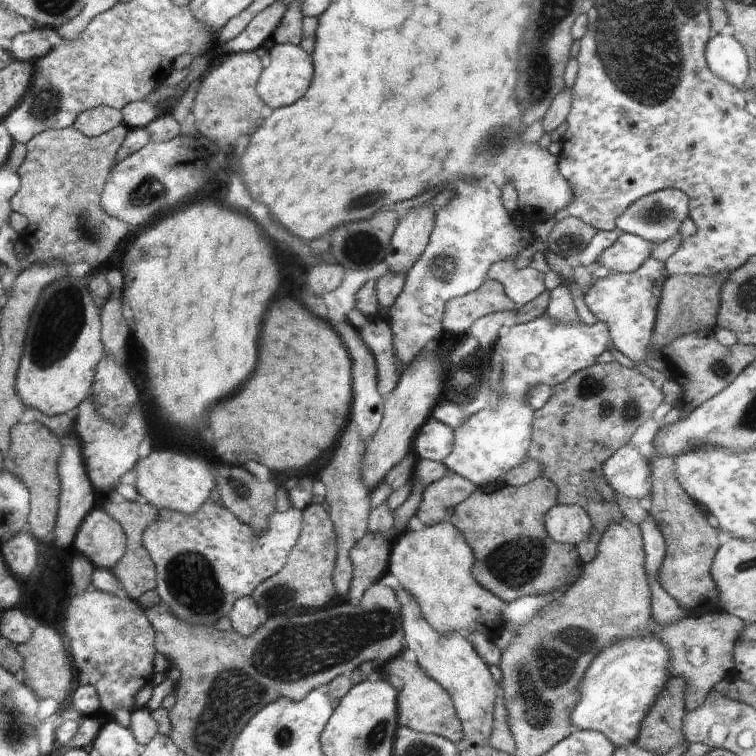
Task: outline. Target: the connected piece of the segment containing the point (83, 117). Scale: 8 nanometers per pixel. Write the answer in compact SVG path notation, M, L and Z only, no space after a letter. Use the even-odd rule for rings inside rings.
M98 106L78 114L73 126L76 130L82 132L84 136L95 137L122 123L123 116L120 110Z

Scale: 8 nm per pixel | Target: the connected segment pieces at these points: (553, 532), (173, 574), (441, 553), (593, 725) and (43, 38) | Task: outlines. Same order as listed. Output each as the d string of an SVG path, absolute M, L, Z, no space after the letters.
M554 504L544 514L544 524L554 542L572 546L586 542L593 532L590 517L576 504Z
M204 502L194 514L186 516L168 508L160 509L158 518L147 526L142 534L142 544L155 564L155 588L162 602L172 610L174 616L188 624L214 626L218 620L226 618L234 602L242 596L249 596L264 580L278 574L286 562L288 554L296 546L302 532L302 513L294 507L284 512L274 511L268 520L268 530L254 534L252 528L236 518L222 502Z
M442 520L432 526L414 524L407 528L392 543L387 572L398 578L402 590L412 594L426 622L440 634L480 630L497 635L506 627L502 614L507 602L474 580L473 566L474 552L460 530Z
M640 634L640 638L620 638L604 648L588 666L586 674L578 682L580 700L569 716L572 730L596 731L604 734L615 746L632 746L638 742L640 724L660 690L668 684L668 660L672 658L668 646L656 638L656 634Z
M35 26L31 32L13 38L8 54L12 59L24 62L42 58L50 48L54 48L54 42L58 42L57 33L58 30Z

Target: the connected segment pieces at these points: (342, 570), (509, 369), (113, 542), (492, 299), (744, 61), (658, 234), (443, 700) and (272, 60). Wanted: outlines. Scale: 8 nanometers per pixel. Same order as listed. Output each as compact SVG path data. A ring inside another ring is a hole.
M348 430L342 434L338 442L338 450L334 452L334 458L330 460L326 468L322 470L319 479L319 488L322 490L328 502L328 514L334 524L336 542L338 544L338 556L332 580L336 586L336 595L346 596L348 594L353 577L353 566L350 562L350 549L354 548L356 542L367 532L367 524L370 512L370 491L362 482L362 458L364 458L365 444L358 432Z
M548 314L510 327L508 334L497 337L493 350L502 364L504 396L493 407L484 408L468 418L454 433L452 452L443 463L478 488L490 489L512 470L526 462L532 444L532 420L536 410L528 404L528 394L536 386L556 386L572 374L592 366L596 358L613 345L605 323L595 325L560 324Z
M94 508L79 526L72 550L84 554L94 568L112 570L124 556L126 534L105 510Z
M484 280L484 284L477 291L452 298L444 306L442 326L449 336L465 336L465 332L474 324L474 321L484 315L502 310L516 311L514 304L506 294L504 287L496 280Z
M722 33L710 38L705 50L708 70L744 92L748 85L749 63L744 48L733 36Z
M662 189L648 196L638 198L618 218L615 226L619 233L630 233L653 242L655 244L668 242L680 237L680 228L684 226L684 220L690 218L688 204L690 198L678 189Z
M400 654L384 664L383 672L386 676L396 676L402 682L402 688L397 692L398 727L406 726L416 732L438 735L454 744L464 738L462 724L456 716L448 690L444 690L444 686L432 680L418 664L406 662Z
M278 44L265 55L265 67L257 82L257 93L273 110L288 106L304 96L312 80L312 56L301 45Z

